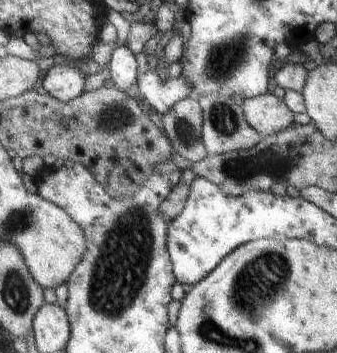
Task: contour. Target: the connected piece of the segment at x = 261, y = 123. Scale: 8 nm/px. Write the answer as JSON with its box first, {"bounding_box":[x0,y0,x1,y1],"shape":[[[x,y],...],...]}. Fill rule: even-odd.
{"bounding_box":[243,95,295,137],"shape":[[[277,95],[245,99],[243,107],[249,123],[264,137],[275,136],[295,126],[294,112]]]}

